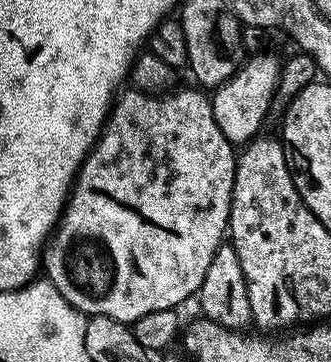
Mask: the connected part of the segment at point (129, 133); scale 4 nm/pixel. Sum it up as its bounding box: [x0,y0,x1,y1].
[44,90,236,325]

